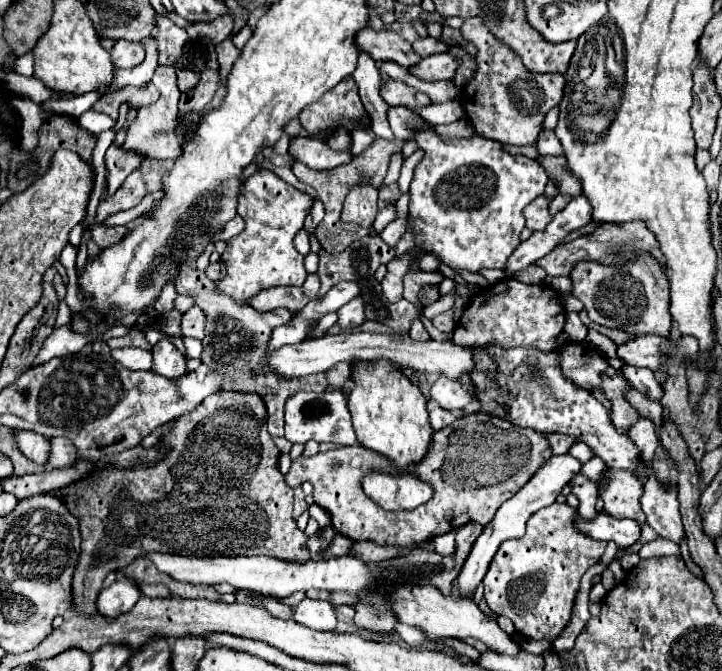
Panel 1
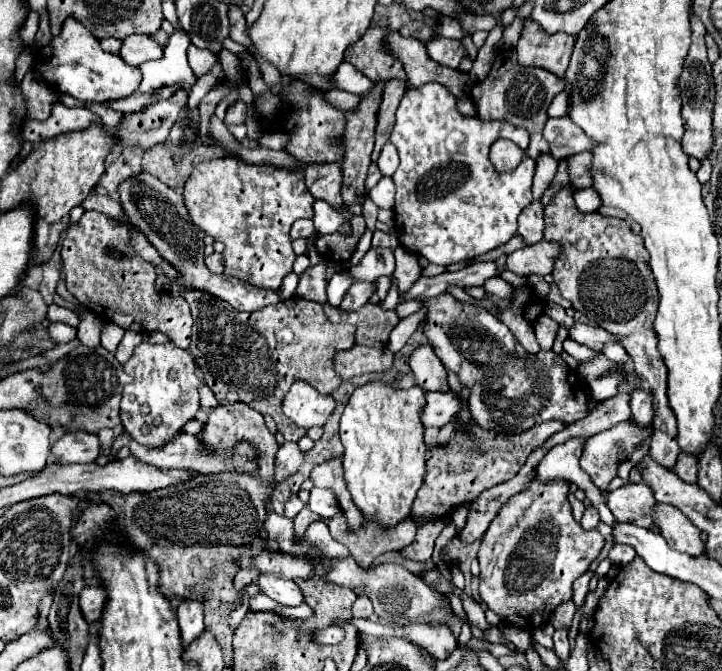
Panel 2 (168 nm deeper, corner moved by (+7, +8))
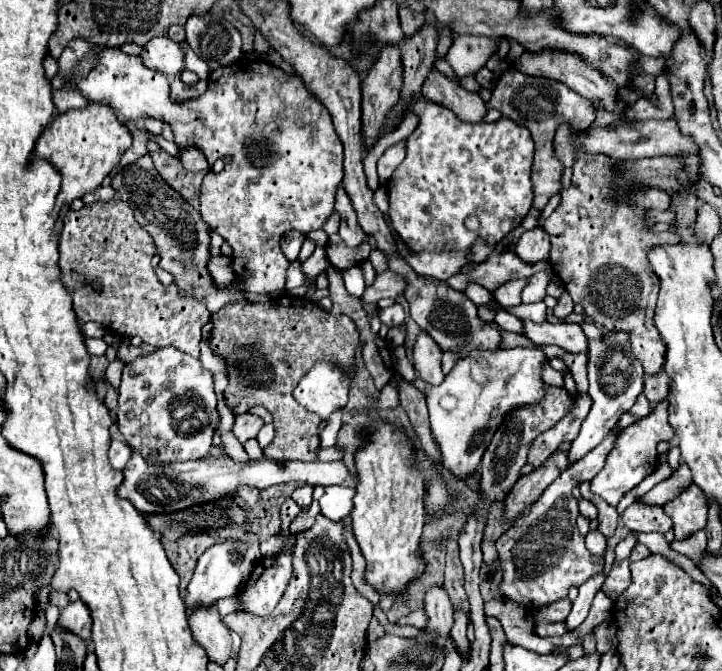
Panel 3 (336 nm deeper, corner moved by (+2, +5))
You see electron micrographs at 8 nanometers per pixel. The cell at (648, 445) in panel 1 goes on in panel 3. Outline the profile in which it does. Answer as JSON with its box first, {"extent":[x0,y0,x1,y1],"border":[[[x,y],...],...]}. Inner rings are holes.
{"extent":[644,372,668,404],"border":[[[664,372],[654,374],[654,376],[648,376],[644,380],[644,396],[652,404],[666,400],[666,396],[668,396],[668,376]]]}

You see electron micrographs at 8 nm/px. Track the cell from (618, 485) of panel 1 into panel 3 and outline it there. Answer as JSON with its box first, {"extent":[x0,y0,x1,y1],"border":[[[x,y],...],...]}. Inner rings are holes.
{"extent":[622,502,672,532],"border":[[[634,502],[622,514],[622,522],[632,532],[668,532],[672,528],[672,520],[660,506],[648,506],[644,502]]]}

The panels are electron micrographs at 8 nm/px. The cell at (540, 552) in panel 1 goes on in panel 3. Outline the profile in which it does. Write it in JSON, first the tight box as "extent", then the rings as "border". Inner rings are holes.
{"extent":[498,428,618,612],"border":[[[614,428],[594,450],[590,450],[584,458],[570,464],[546,490],[544,494],[524,510],[498,540],[498,562],[502,568],[502,582],[498,590],[502,596],[518,606],[524,606],[528,612],[536,612],[552,602],[568,598],[570,586],[580,586],[596,570],[602,570],[604,556],[592,556],[584,546],[584,536],[578,532],[576,514],[578,500],[572,496],[572,488],[588,482],[596,472],[602,470],[608,452],[614,446],[614,436],[618,428]]]}

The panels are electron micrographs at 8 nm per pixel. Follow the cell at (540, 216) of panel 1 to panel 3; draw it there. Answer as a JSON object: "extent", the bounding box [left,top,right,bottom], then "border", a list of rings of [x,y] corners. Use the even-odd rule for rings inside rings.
{"extent":[516,226,550,262],"border":[[[536,226],[532,230],[526,230],[520,238],[520,242],[516,244],[516,254],[524,260],[524,262],[540,262],[544,258],[548,258],[548,250],[550,250],[550,238],[546,234],[546,230],[542,226]]]}

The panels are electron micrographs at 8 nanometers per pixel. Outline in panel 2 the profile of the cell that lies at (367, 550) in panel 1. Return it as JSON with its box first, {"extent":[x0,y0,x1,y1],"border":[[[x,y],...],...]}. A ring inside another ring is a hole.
{"extent":[401,523,443,561],"border":[[[427,523],[427,527],[419,527],[415,541],[401,551],[403,557],[413,559],[413,561],[427,561],[433,553],[433,545],[441,529],[443,529],[443,523]]]}

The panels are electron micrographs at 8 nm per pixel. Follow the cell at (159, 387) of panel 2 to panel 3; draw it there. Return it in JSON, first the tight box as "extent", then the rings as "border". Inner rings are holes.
{"extent":[116,346,218,464],"border":[[[168,346],[146,356],[138,356],[134,362],[124,366],[116,420],[128,446],[138,450],[148,462],[166,464],[166,462],[198,460],[204,458],[208,454],[208,448],[212,446],[212,434],[218,422],[216,400],[218,398],[214,392],[212,374],[200,366],[198,358],[192,358],[182,350]]]}

